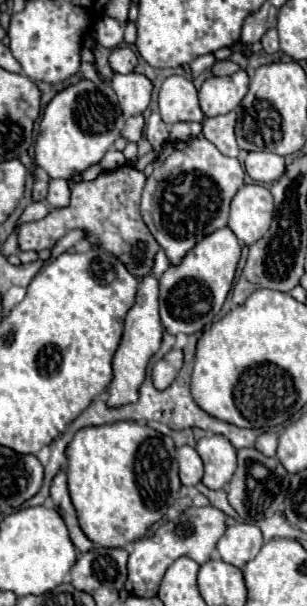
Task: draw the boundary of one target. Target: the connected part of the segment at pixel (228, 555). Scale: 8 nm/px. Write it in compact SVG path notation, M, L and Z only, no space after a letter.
M237 522L235 526L227 528L227 532L217 542L217 552L223 562L243 568L263 546L261 530L247 522Z

